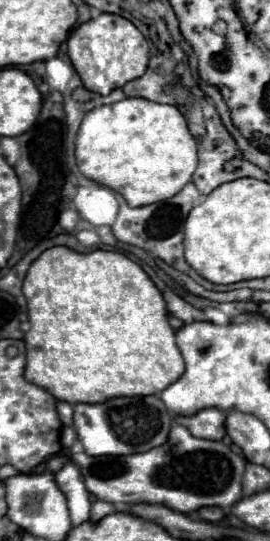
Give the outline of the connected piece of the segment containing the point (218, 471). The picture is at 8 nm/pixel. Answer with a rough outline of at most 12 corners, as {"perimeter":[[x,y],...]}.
{"perimeter":[[185,426],[145,454],[57,454],[111,504],[229,508],[245,458]]}

